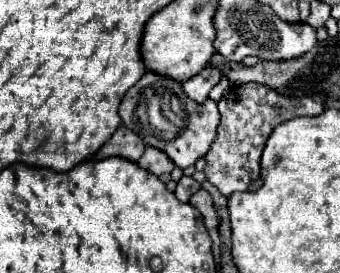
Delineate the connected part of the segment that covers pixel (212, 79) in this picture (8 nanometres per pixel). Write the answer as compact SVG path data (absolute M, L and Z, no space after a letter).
M206 67L206 69L202 69L198 75L194 75L192 79L184 81L184 83L182 83L182 89L184 89L184 93L186 93L192 101L202 103L204 99L208 99L210 89L212 89L218 81L220 81L220 73L216 73L216 69L212 69L212 67Z

